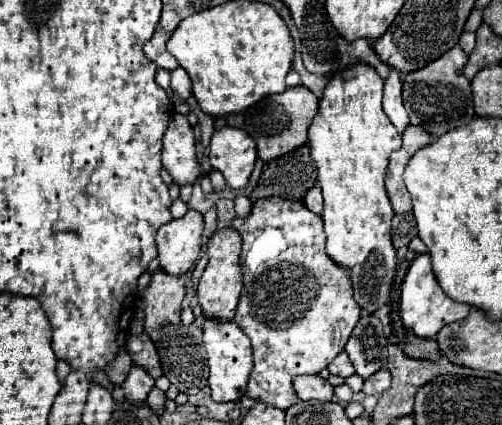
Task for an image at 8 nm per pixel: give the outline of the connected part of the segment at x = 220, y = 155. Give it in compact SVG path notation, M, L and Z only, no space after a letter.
M222 127L212 135L208 159L230 187L244 189L256 163L256 143L242 129Z

